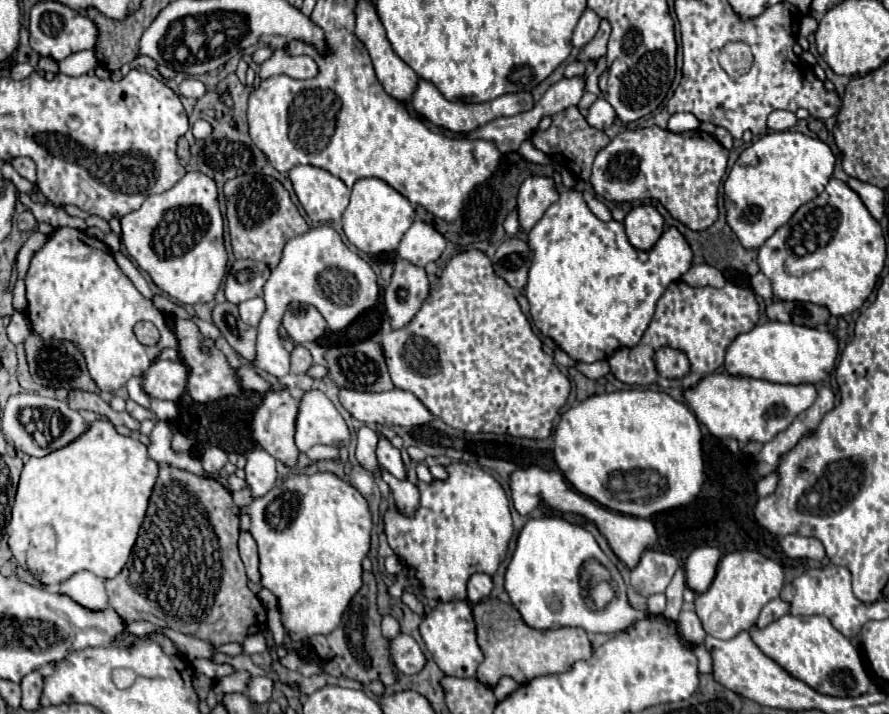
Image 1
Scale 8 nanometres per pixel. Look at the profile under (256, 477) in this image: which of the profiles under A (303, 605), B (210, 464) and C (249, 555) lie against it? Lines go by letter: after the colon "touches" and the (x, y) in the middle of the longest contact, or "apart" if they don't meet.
A: touches (265, 493)
B: apart
C: apart

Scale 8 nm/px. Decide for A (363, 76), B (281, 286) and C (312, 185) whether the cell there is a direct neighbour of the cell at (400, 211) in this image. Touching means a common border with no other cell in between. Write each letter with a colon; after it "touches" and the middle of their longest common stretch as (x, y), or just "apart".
A: touches (388, 185)
B: touches (356, 250)
C: touches (347, 205)

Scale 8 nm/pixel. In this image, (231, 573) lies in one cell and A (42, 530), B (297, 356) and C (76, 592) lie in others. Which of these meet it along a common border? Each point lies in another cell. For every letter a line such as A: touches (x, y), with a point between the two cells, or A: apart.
A: touches (140, 526)
B: apart
C: touches (106, 592)

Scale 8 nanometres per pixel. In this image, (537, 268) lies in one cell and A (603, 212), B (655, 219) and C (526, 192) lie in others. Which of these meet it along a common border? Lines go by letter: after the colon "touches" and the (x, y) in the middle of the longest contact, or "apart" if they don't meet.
A: touches (592, 211)
B: touches (637, 247)
C: touches (545, 211)

